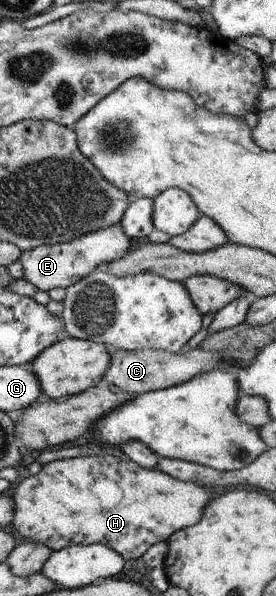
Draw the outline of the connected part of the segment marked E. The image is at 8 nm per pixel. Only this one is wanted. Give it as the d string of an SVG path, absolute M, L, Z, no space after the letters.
M117 222L101 230L84 233L68 242L37 246L33 251L23 252L18 260L24 269L24 279L33 283L37 290L48 292L55 287L67 289L91 272L102 269L105 264L121 259L135 245L135 240L128 238L120 222Z

